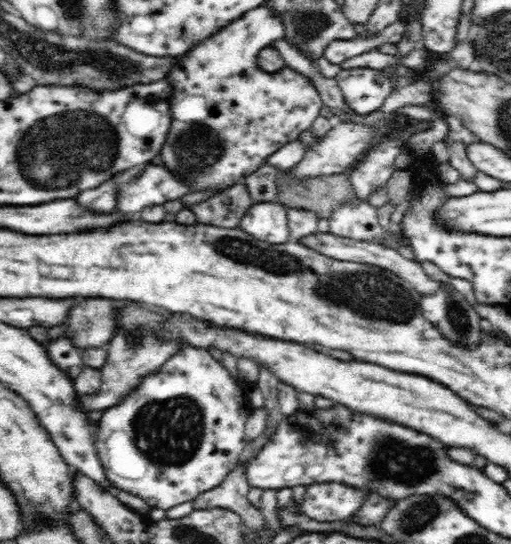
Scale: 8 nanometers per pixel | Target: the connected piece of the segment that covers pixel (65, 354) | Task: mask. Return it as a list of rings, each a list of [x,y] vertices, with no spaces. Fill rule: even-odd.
[[[61,336],[57,340],[50,341],[47,344],[49,358],[52,363],[60,368],[61,372],[67,373],[72,379],[77,378],[83,370],[82,350],[73,345],[67,336]]]

